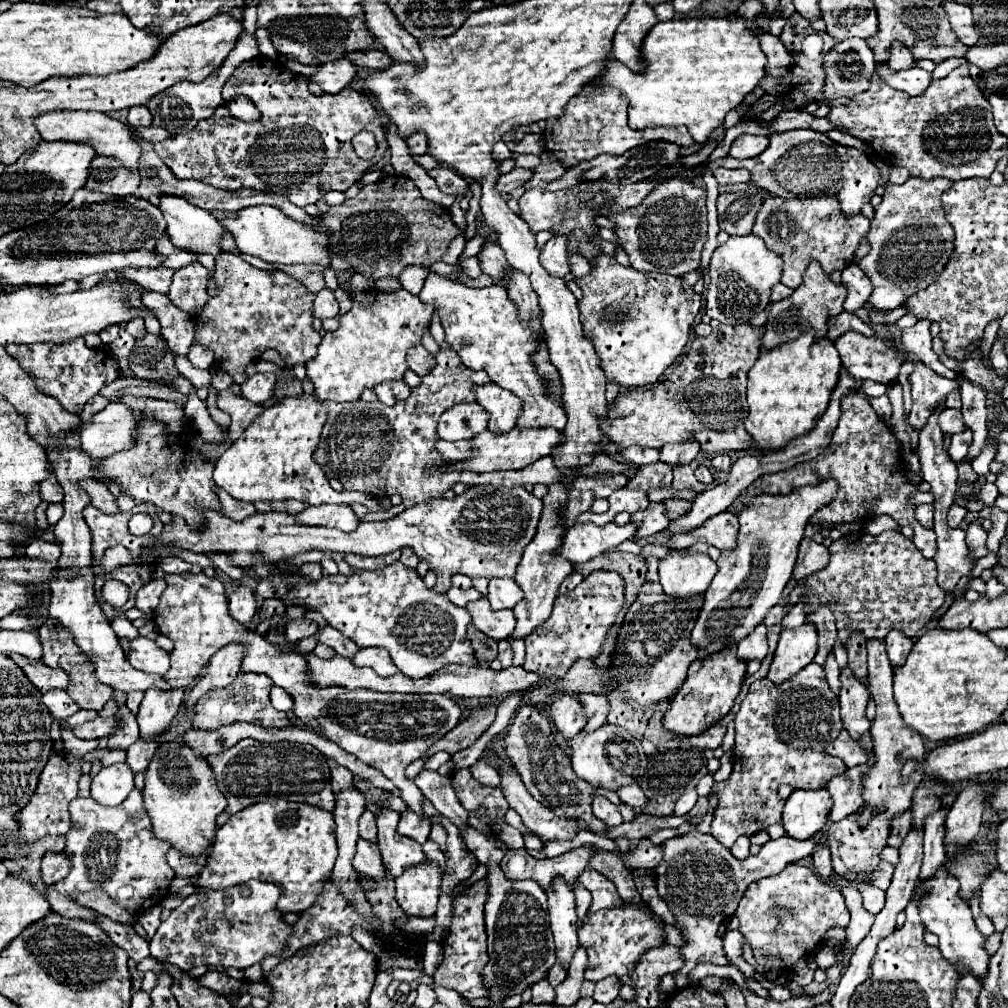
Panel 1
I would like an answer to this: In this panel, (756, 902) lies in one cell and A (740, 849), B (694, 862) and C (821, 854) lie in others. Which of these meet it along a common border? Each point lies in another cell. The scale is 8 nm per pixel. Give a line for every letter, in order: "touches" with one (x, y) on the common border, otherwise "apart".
A: apart
B: touches (759, 880)
C: touches (819, 876)

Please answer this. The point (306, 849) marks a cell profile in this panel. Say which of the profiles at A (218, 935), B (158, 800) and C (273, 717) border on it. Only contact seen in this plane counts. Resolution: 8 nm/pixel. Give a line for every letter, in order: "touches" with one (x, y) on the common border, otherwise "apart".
A: touches (245, 882)
B: touches (213, 838)
C: apart

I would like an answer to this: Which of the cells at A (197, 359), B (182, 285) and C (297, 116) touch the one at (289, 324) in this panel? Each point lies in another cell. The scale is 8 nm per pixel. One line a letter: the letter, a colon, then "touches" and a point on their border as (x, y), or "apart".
A: touches (206, 348)
B: touches (203, 306)
C: apart

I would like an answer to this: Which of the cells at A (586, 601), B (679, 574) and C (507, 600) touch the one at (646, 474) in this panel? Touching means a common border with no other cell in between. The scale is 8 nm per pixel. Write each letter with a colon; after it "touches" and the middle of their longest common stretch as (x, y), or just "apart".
A: apart
B: apart
C: apart

